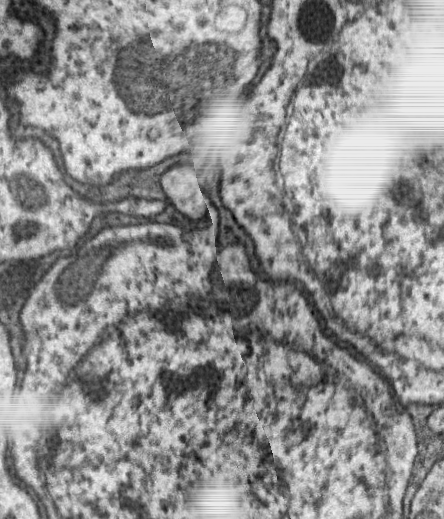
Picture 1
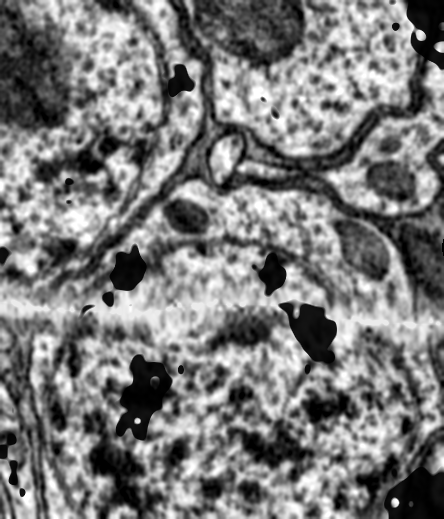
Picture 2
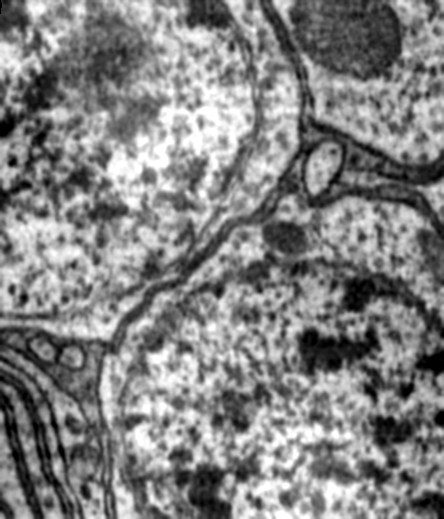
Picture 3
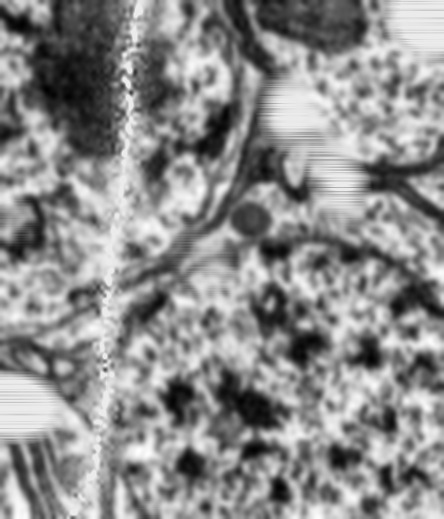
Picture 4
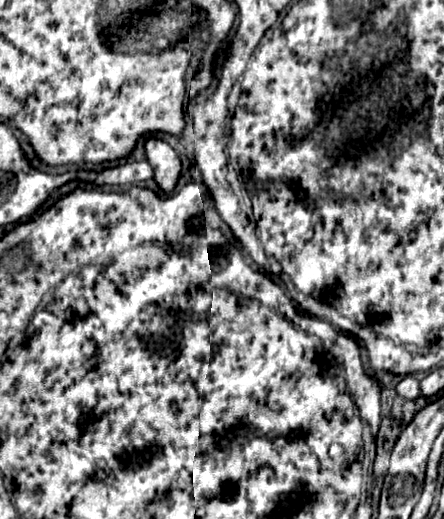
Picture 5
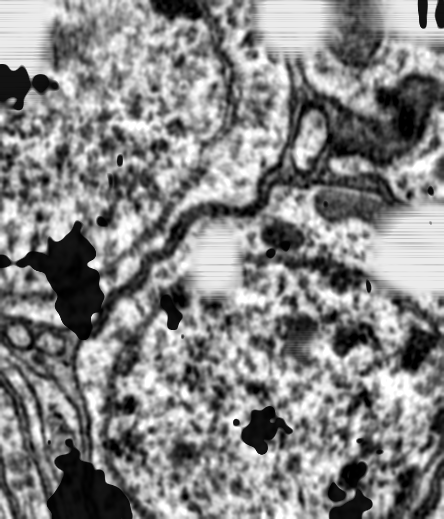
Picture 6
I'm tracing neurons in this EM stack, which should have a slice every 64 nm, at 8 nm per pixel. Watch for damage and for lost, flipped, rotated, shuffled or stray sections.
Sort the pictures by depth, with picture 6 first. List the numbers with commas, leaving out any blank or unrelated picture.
6, 1, 3, 2, 5, 4

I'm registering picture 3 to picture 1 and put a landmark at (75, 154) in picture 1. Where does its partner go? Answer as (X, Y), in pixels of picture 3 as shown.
(433, 129)

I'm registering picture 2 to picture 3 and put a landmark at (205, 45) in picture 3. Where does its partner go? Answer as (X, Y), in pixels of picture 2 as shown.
(111, 36)

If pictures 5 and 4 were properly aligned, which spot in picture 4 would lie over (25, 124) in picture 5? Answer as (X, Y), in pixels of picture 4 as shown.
(440, 126)

